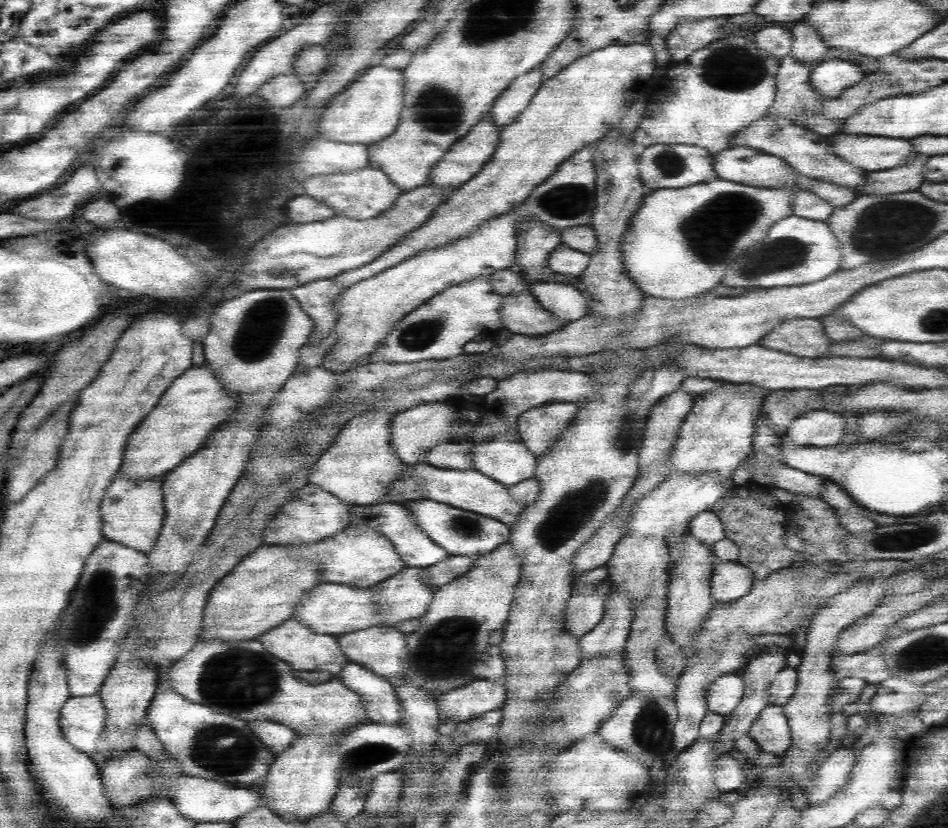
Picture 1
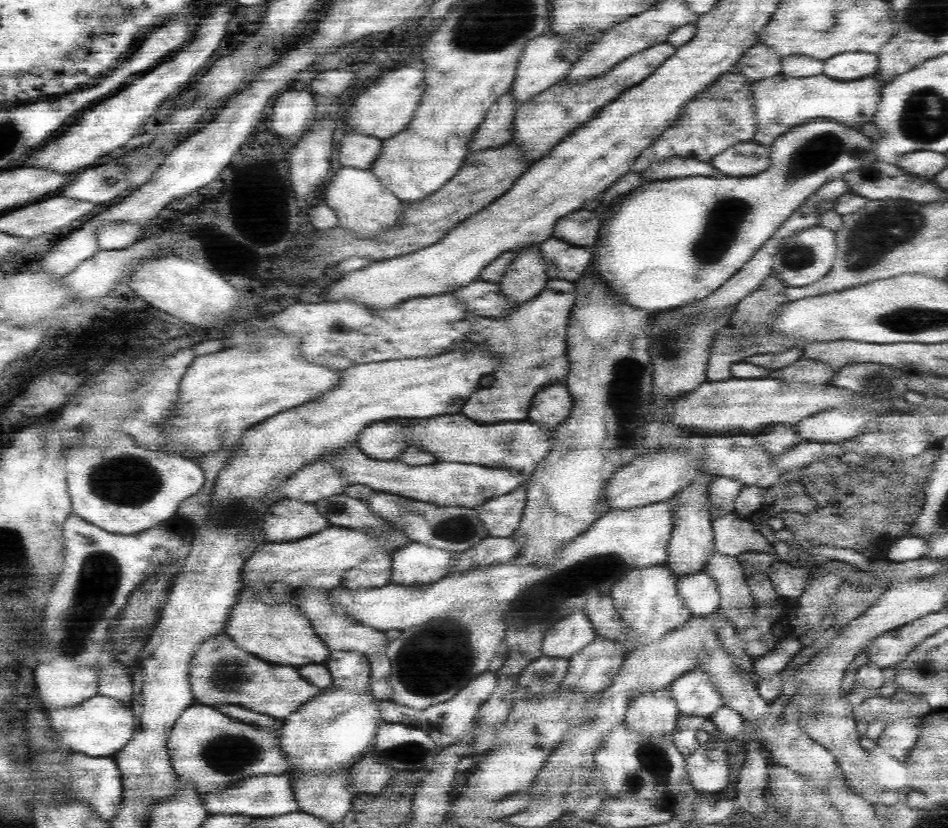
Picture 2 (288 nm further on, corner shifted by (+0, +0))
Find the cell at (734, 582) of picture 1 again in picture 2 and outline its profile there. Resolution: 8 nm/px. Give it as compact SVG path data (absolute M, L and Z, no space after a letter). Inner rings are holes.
M696 572L692 576L680 576L678 594L686 602L692 616L708 616L720 610L718 584L710 574Z

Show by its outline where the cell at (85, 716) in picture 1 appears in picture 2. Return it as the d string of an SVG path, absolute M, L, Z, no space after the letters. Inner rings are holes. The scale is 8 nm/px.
M94 696L78 706L52 710L50 722L56 734L60 734L62 742L66 742L70 750L74 752L78 750L84 752L86 756L102 756L102 758L116 756L120 750L124 750L132 742L132 736L136 732L136 718L132 708L108 696Z

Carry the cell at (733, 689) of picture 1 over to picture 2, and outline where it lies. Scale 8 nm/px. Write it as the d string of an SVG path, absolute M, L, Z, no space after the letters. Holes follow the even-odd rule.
M694 670L678 676L666 690L676 702L680 716L710 718L718 708L724 706L718 688L714 688L712 678L702 670L698 672Z

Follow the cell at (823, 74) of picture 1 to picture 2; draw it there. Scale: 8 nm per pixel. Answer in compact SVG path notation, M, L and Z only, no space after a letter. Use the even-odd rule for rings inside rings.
M844 52L840 56L824 60L824 76L834 80L860 80L872 74L878 74L880 54L872 52Z

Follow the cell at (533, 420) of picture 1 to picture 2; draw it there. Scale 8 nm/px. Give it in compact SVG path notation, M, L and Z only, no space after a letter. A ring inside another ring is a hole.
M550 384L536 392L530 408L530 420L542 428L556 430L574 410L574 398L566 384Z

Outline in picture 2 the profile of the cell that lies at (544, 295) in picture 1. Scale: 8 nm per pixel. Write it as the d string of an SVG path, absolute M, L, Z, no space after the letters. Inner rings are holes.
M550 280L546 290L540 292L534 300L520 304L520 308L516 308L510 316L506 318L478 318L472 326L474 330L470 330L470 334L466 334L466 346L462 350L474 350L474 352L490 352L490 354L498 354L498 358L502 358L504 366L498 366L498 370L494 370L494 394L490 390L482 390L478 388L472 398L464 404L464 412L460 414L468 414L470 420L480 422L480 424L500 424L500 422L526 422L530 420L530 408L532 408L532 400L536 396L538 390L542 390L544 386L550 384L564 384L566 376L570 374L570 362L568 362L568 322L574 310L574 300L576 300L576 288L574 282L564 282L564 280Z

